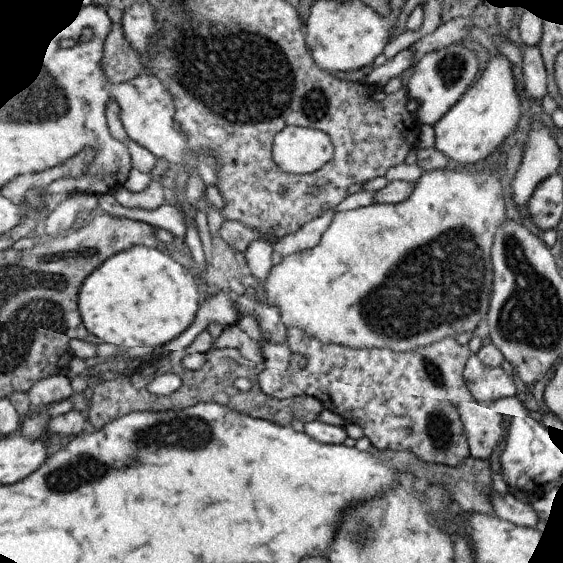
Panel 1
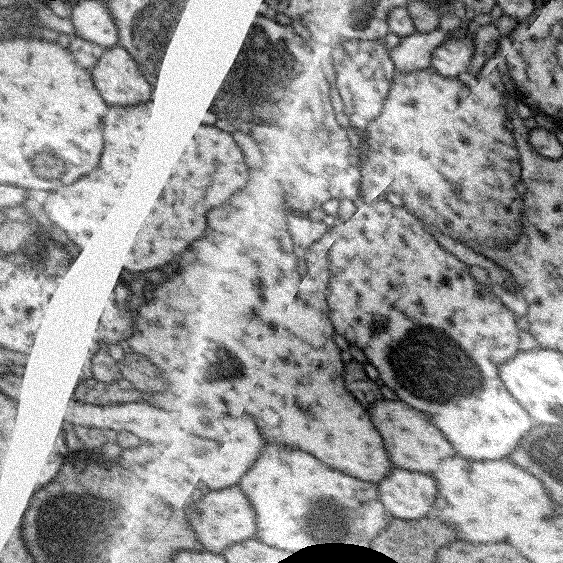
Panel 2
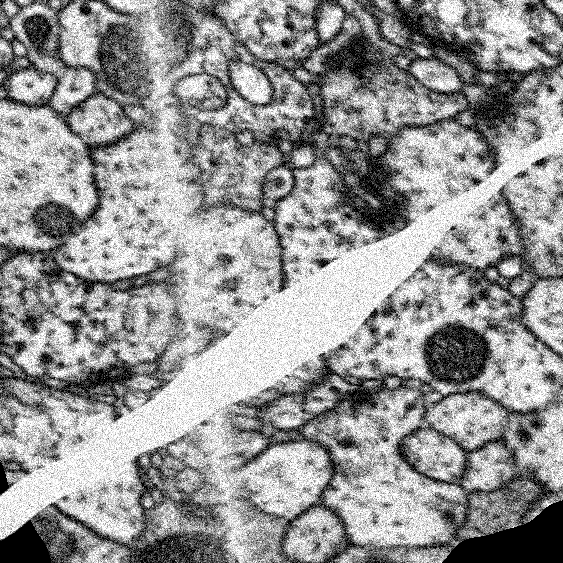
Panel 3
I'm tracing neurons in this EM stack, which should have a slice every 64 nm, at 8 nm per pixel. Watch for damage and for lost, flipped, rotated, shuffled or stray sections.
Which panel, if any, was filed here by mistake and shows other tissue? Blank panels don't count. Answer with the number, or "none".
1

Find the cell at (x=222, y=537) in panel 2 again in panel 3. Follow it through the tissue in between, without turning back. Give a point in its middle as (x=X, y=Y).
(x=316, y=536)

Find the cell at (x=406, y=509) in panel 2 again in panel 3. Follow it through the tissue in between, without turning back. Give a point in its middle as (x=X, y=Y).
(x=491, y=467)

